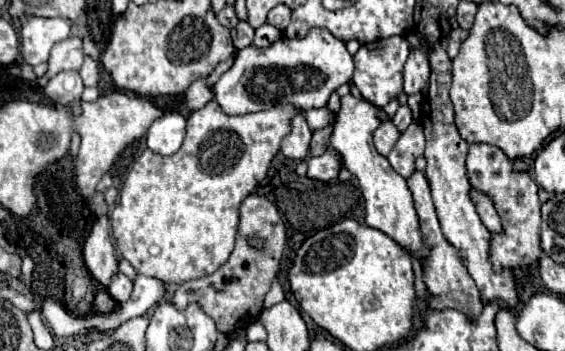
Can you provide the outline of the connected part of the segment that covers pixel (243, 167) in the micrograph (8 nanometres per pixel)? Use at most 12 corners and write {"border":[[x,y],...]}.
{"border":[[297,112],[189,116],[111,212],[121,256],[165,284],[227,262],[239,206]]}

